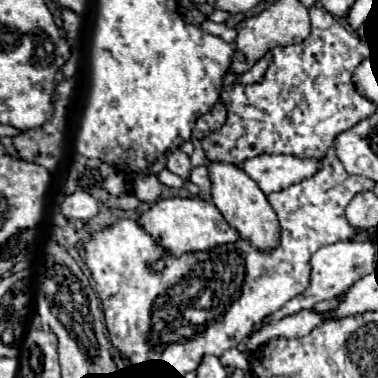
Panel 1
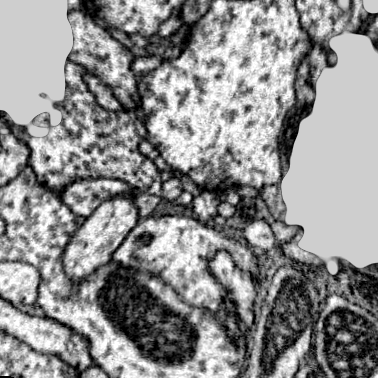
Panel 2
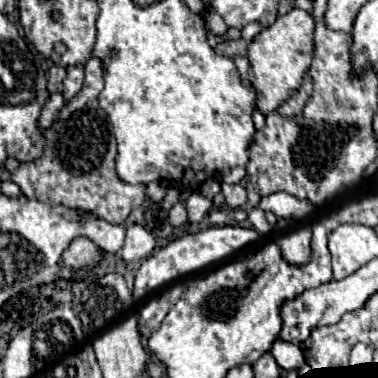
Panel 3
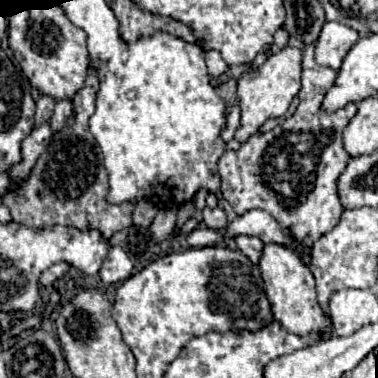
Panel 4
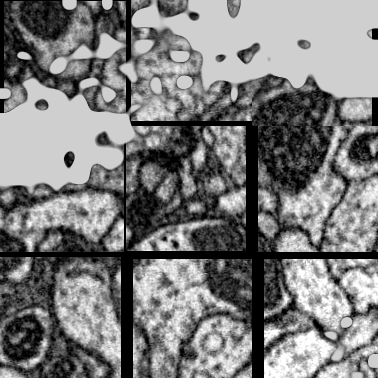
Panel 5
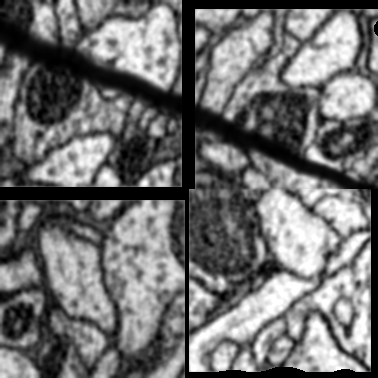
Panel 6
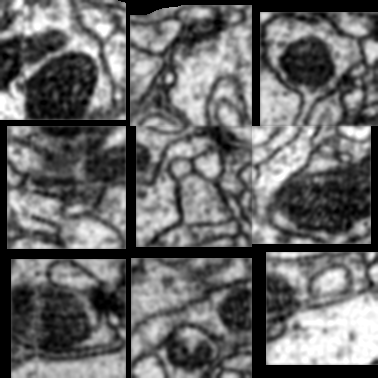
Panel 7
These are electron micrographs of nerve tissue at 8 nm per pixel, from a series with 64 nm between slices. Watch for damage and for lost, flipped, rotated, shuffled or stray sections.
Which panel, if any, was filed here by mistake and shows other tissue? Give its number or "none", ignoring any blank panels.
7

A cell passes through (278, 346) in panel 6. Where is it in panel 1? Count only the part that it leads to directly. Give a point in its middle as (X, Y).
(236, 359)

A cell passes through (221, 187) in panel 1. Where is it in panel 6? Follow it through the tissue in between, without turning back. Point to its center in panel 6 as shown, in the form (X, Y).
(303, 242)

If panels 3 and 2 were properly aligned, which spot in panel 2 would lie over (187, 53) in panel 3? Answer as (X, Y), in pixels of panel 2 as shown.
(206, 59)

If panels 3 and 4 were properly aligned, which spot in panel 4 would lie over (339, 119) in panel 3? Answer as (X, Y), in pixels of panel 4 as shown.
(315, 129)

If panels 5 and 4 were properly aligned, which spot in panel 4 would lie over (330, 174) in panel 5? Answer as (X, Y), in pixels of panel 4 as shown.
(321, 206)

